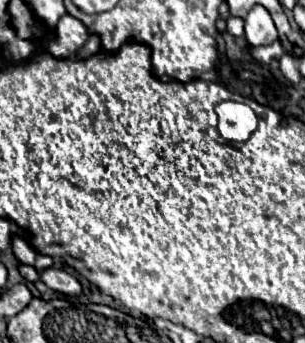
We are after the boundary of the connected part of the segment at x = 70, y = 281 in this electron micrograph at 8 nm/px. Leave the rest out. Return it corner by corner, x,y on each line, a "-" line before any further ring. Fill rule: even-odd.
49,267
49,269
39,271
39,275
41,275
41,281
53,291
59,291
65,295
77,295
81,291
81,283
77,281
77,277
67,273
65,269

